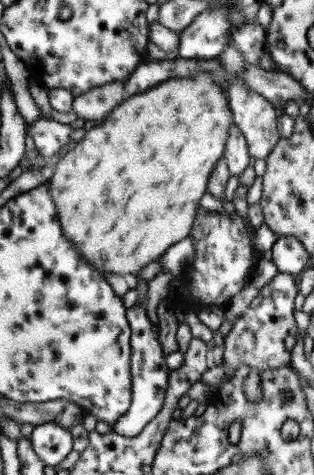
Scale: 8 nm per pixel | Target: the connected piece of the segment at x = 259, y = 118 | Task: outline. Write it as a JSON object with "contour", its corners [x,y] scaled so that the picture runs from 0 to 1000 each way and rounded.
{"contour":[[[739,84],[726,91],[726,97],[697,122],[710,126],[704,133],[736,173],[726,194],[732,225],[742,236],[742,253],[780,282],[799,328],[812,335],[847,337],[898,288],[889,276],[885,232],[879,232],[879,223],[866,219],[866,215],[841,206],[838,200],[822,198],[822,194],[803,192],[803,187],[783,179],[774,160],[780,158],[787,139],[796,135],[777,128],[771,114],[758,109],[758,101],[745,97]]]}

